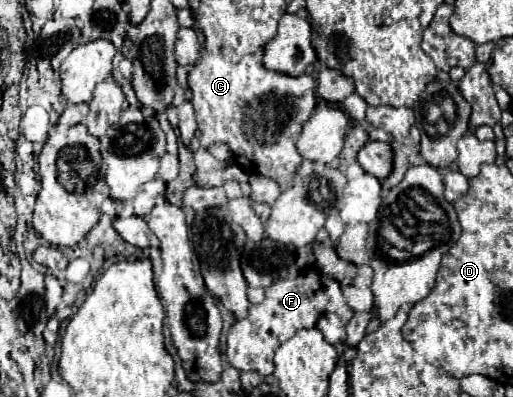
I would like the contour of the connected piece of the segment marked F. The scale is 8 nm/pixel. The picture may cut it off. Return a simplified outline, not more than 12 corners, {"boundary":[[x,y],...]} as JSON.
{"boundary":[[321,272],[277,280],[227,334],[227,362],[263,376],[317,320]]}

